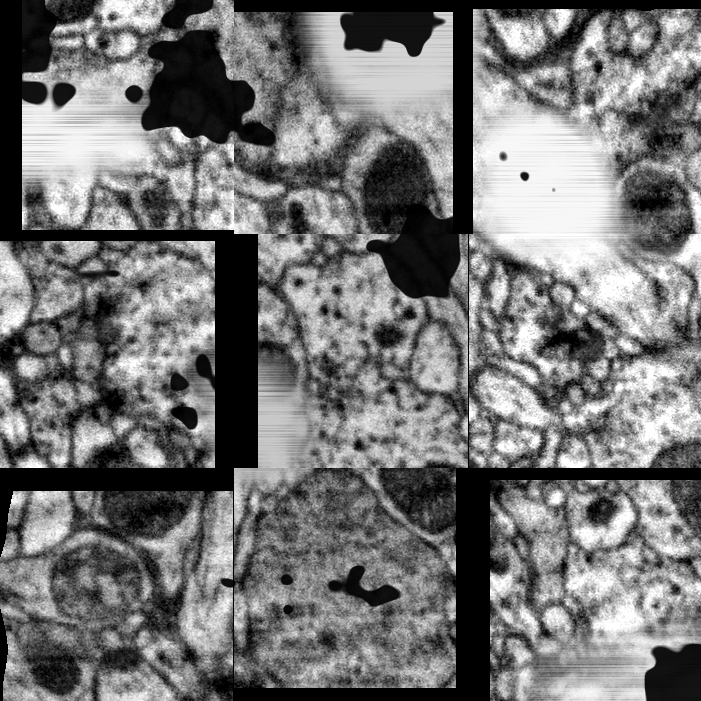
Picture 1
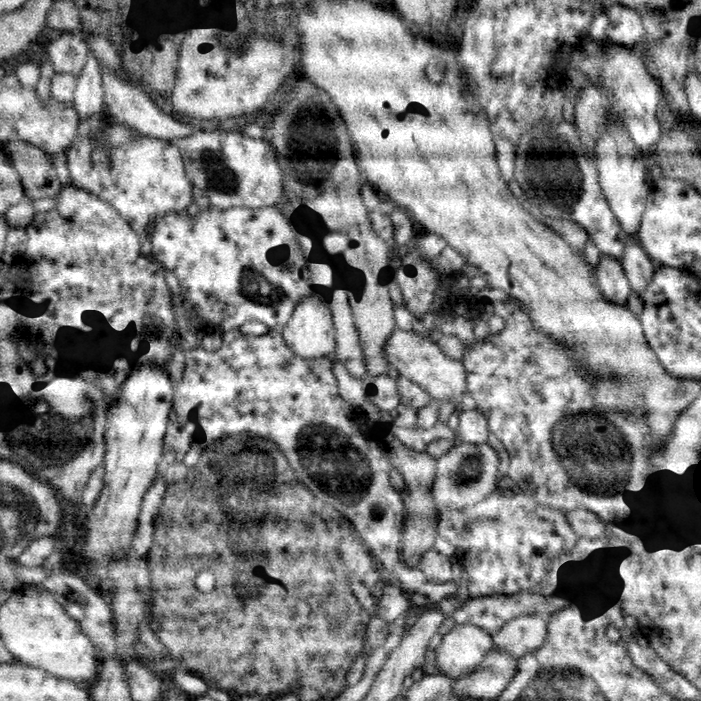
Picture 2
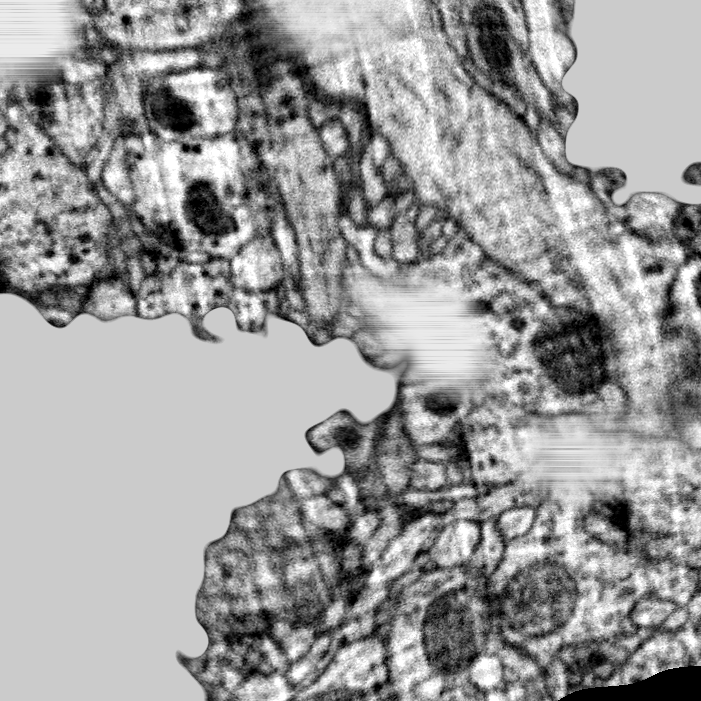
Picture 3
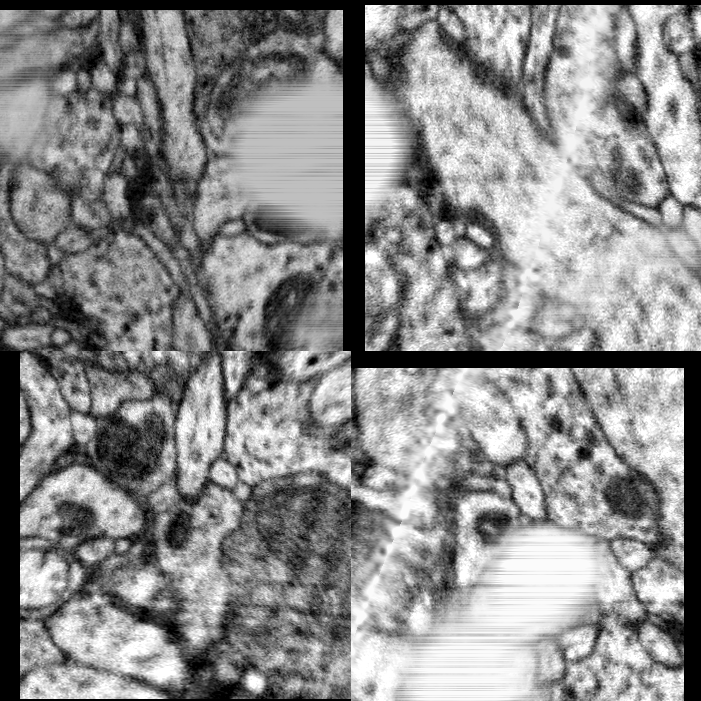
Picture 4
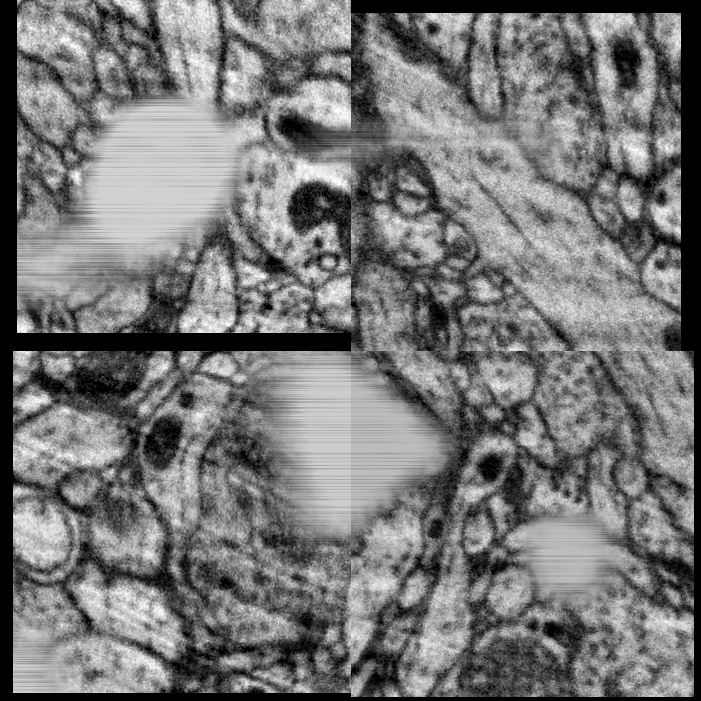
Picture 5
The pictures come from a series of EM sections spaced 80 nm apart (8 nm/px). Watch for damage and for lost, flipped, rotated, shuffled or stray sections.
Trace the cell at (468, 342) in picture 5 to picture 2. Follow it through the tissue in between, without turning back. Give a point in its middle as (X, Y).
(446, 379)

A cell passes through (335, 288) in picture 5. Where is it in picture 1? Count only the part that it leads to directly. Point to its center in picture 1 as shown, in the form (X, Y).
(435, 368)

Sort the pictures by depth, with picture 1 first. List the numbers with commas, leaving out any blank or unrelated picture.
1, 2, 3, 4, 5

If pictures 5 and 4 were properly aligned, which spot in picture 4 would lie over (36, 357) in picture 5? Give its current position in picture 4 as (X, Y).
(66, 408)

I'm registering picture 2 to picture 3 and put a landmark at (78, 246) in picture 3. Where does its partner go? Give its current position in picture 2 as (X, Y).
(124, 306)

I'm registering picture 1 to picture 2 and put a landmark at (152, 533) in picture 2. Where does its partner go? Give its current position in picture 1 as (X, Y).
(242, 558)

